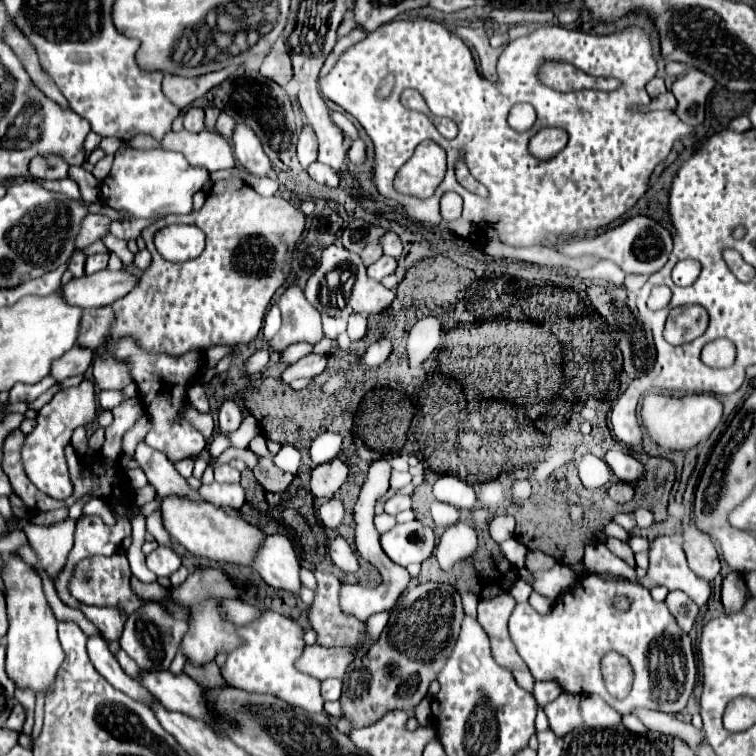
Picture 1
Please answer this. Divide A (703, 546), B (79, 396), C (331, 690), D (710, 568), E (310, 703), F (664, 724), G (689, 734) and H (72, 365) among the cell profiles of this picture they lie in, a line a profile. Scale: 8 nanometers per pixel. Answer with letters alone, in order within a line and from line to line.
A D
B
C
E
F G
H

